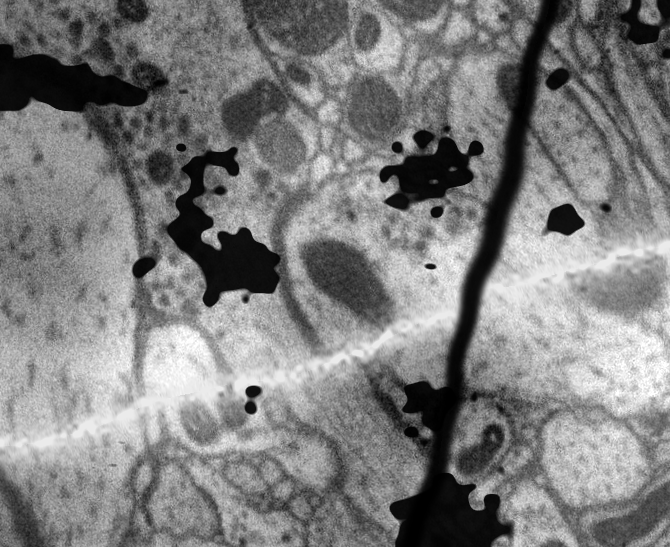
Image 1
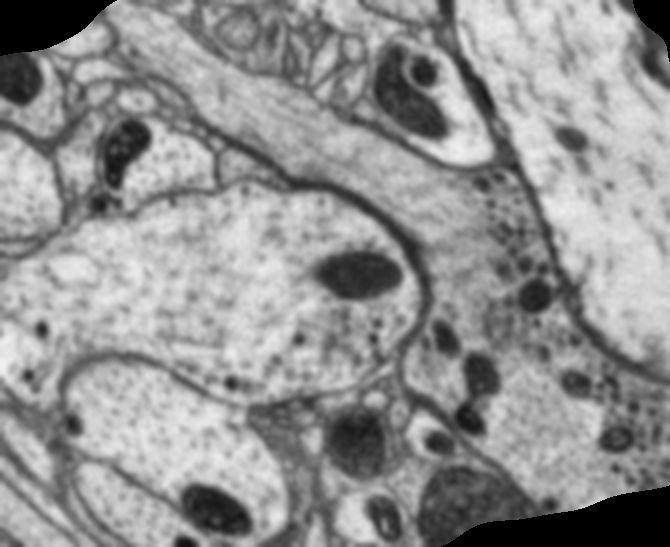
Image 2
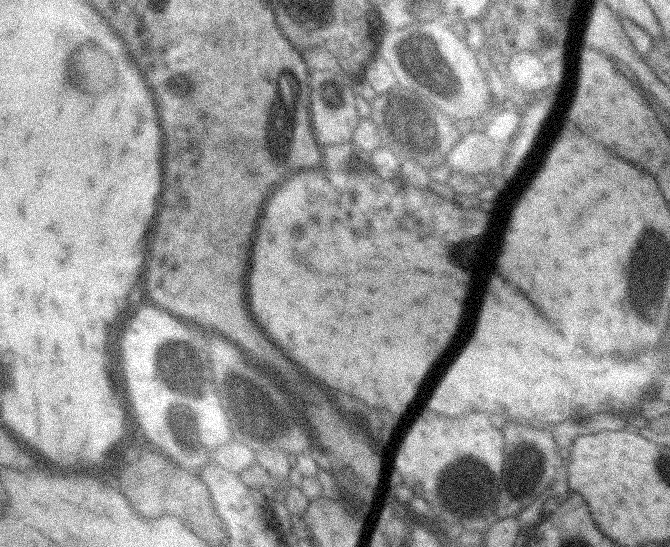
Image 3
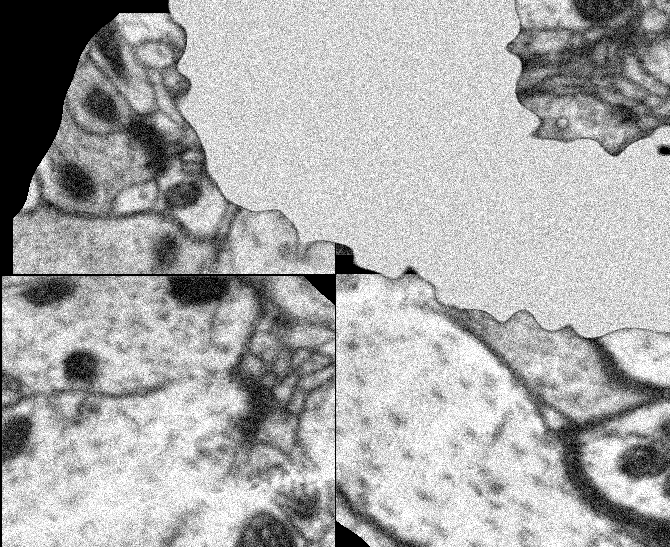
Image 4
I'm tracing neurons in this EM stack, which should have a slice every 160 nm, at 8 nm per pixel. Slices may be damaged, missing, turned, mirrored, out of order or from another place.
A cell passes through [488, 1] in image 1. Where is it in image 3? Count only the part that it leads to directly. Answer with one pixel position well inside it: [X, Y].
[529, 73]

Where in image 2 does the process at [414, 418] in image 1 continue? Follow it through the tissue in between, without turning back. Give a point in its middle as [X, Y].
[230, 164]

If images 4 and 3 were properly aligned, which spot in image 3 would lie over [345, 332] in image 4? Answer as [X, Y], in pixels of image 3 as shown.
[109, 48]

